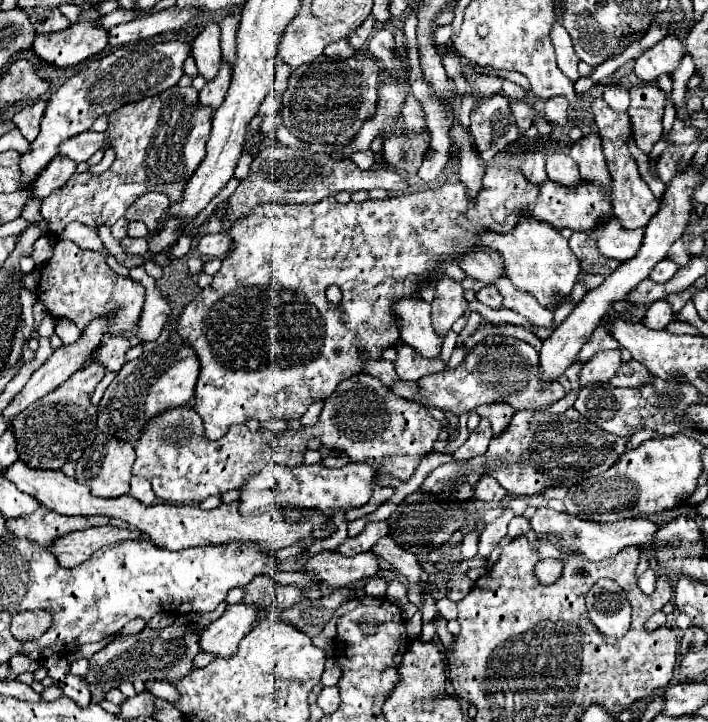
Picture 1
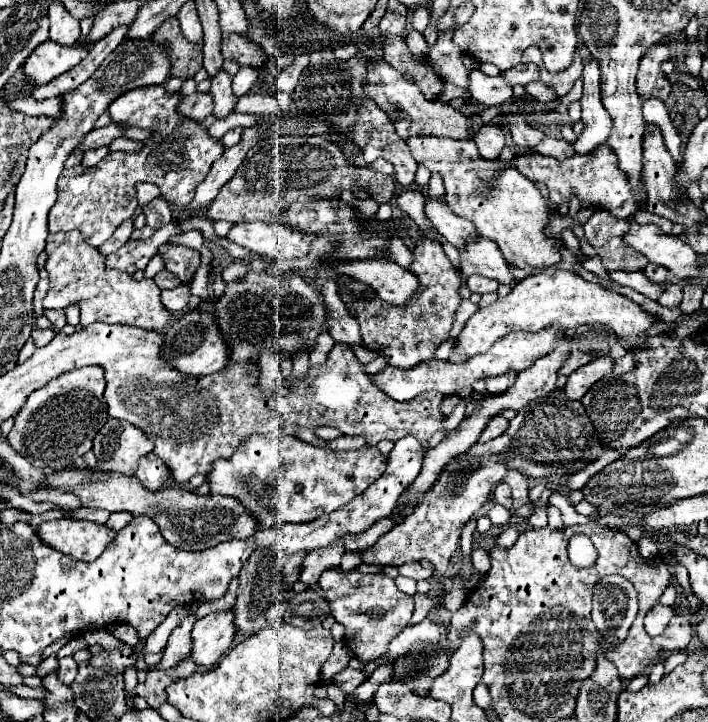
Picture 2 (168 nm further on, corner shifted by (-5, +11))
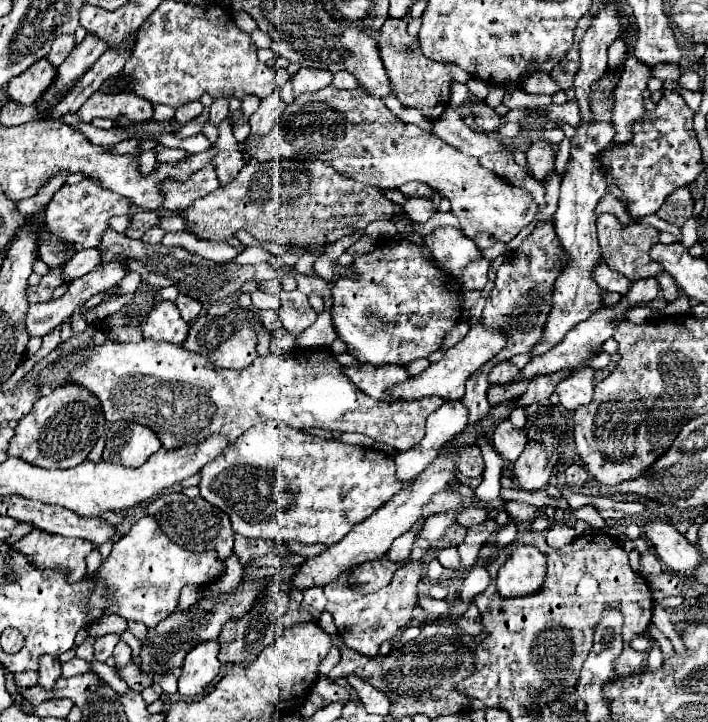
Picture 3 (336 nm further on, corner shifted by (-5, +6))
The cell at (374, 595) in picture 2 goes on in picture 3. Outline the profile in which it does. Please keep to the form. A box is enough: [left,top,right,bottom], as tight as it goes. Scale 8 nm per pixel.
[323,560,425,656]

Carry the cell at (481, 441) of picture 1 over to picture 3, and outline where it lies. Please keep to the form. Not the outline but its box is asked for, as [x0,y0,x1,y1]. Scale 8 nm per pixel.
[493,420,527,462]

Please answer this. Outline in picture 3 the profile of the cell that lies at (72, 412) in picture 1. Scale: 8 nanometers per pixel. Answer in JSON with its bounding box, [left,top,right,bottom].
[7,386,103,468]

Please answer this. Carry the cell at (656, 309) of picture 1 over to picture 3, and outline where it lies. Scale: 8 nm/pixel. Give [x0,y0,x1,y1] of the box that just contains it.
[657,272,679,302]

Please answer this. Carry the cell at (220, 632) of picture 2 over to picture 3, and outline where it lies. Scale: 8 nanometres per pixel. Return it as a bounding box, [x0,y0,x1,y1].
[179,642,219,700]

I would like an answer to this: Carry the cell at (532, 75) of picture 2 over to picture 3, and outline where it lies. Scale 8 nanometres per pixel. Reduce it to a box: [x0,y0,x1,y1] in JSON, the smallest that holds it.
[521,72,561,96]

